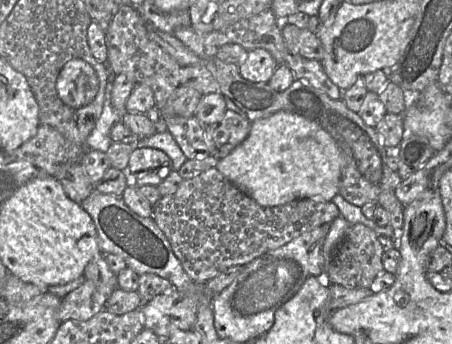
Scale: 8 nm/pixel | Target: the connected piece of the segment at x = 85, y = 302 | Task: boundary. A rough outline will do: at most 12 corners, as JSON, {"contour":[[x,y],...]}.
{"contour":[[86,280],[61,299],[58,319],[85,321],[107,298]]}

